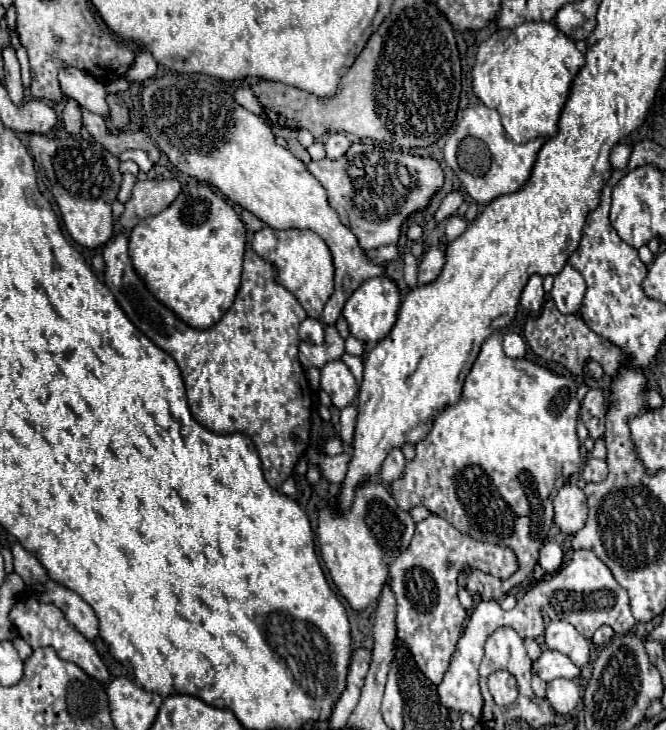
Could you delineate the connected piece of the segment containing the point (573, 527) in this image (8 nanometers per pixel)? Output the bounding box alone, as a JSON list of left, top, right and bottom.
[553,484,587,536]

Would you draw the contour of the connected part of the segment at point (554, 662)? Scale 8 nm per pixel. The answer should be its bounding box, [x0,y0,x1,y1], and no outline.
[533,650,581,682]

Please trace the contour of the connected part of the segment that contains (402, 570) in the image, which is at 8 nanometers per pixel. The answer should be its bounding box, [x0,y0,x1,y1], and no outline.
[387,514,519,684]

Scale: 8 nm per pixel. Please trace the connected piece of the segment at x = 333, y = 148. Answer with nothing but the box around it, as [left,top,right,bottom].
[325,132,351,160]

